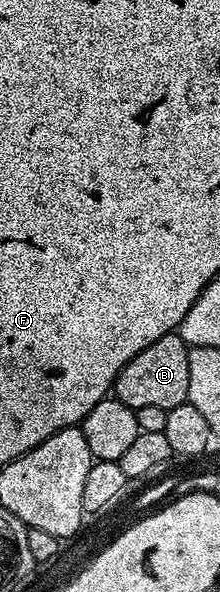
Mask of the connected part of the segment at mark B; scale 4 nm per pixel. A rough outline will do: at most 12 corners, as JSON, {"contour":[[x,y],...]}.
{"contour":[[152,341],[114,379],[134,411],[171,411],[189,397],[190,347]]}

